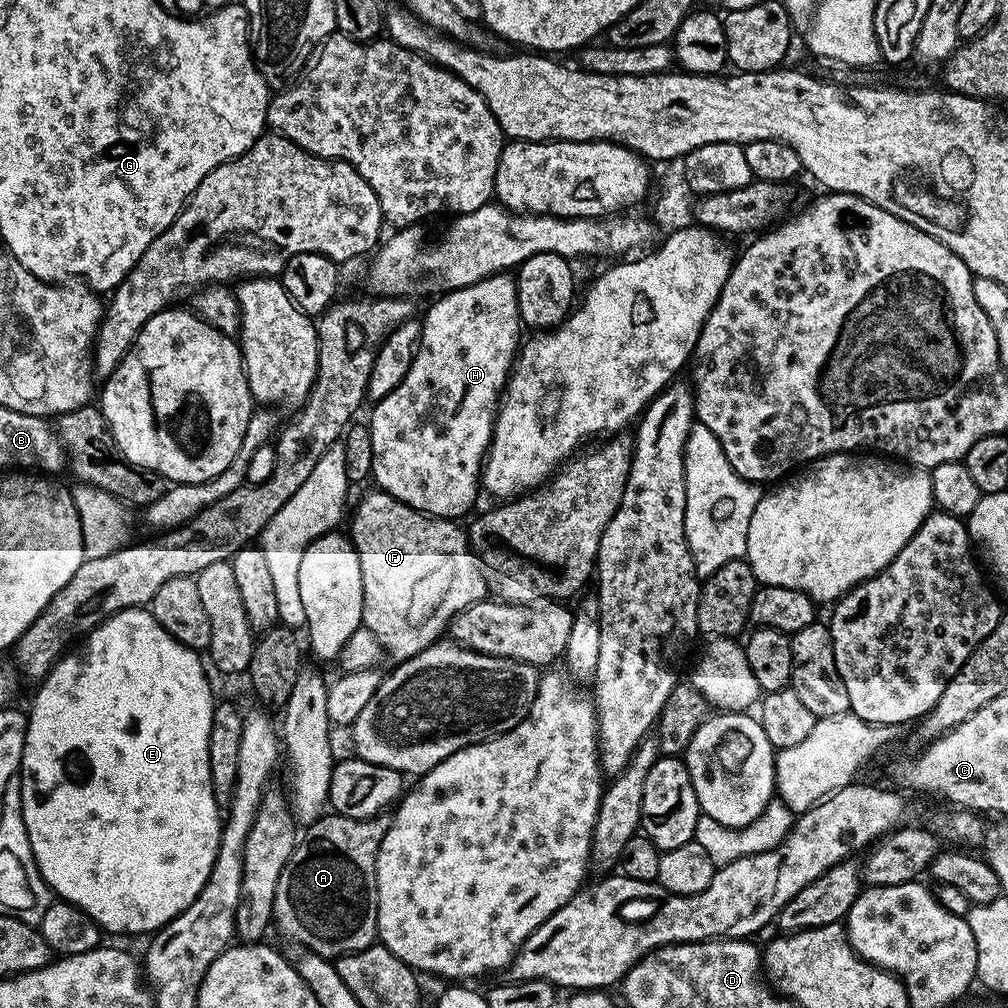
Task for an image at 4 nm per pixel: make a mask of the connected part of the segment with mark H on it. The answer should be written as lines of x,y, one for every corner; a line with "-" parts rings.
497,274
487,276
482,282
471,284
465,288
454,288
445,291
443,295
428,308
428,313
422,316
420,330
421,345
416,349
416,357
412,359
410,370
406,378
393,392
386,394
386,398
375,401
372,412
372,476
377,480
379,491
389,492
395,500
410,506
414,510
423,512
425,516
434,516
441,520
452,520
464,516
472,508
476,495
482,492
482,473
484,462
488,455
488,447
492,444
492,431
496,425
496,411
500,408
500,401
504,389
508,387
508,377
516,362
518,349
522,343
522,321
518,310
518,294
516,282
511,275

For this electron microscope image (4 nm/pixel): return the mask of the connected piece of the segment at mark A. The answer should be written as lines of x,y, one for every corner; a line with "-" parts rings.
324,814
314,823
307,825
305,834
290,854
286,866
282,870
282,878
278,878
278,890
272,903
272,919
274,928
301,949
319,956
339,958
366,950
377,943
376,930
376,859
382,846
382,838
386,838
390,820
381,814
369,820
355,820
335,814

